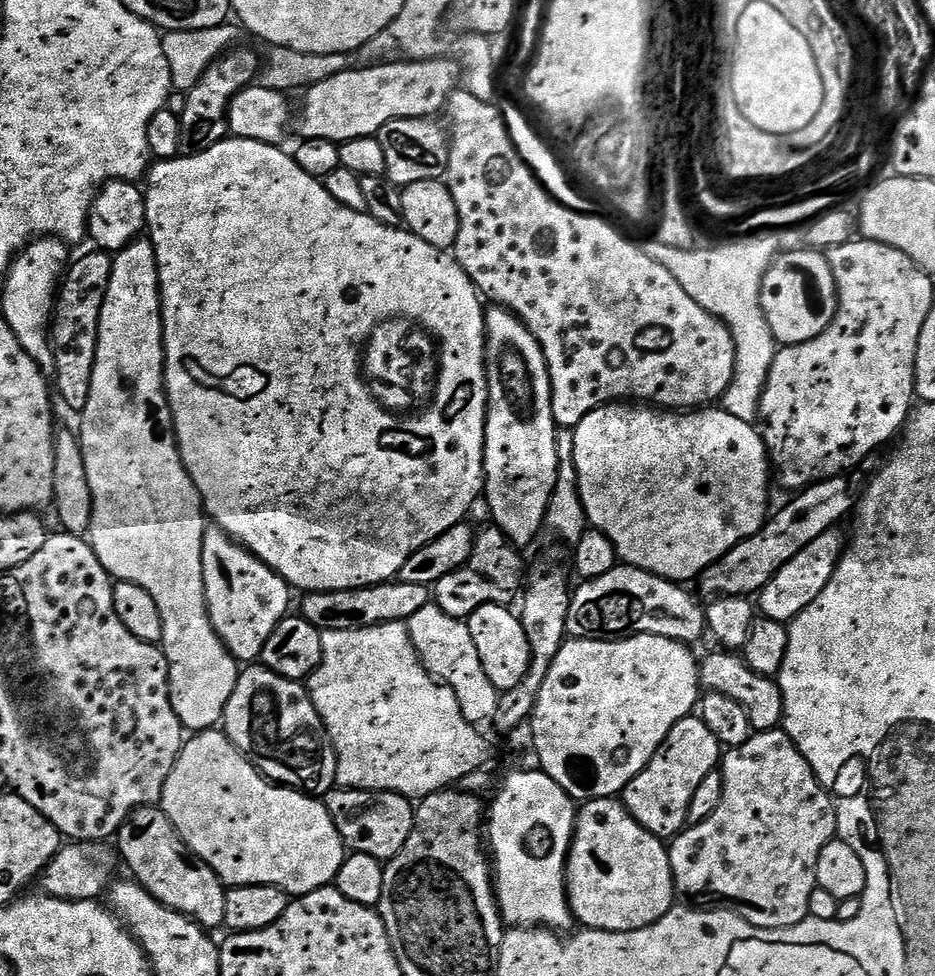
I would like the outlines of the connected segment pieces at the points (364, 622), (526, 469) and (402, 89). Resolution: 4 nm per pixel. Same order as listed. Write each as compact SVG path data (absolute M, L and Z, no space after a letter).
M387 580L384 584L371 584L365 588L334 590L333 592L309 592L302 599L299 615L319 628L330 630L358 630L366 626L378 626L386 622L407 622L418 610L430 603L430 588L426 584Z
M492 306L484 313L486 322L486 350L484 351L484 360L488 363L488 413L486 414L486 430L484 431L484 490L483 495L488 496L488 508L492 511L491 523L502 530L502 534L511 544L516 545L517 549L524 550L527 544L532 544L536 540L536 535L546 528L548 518L548 507L550 498L554 494L554 486L558 478L558 450L556 449L557 427L552 413L552 387L550 386L550 374L546 366L546 358L542 354L542 346L526 330L526 326L513 312L499 306Z
M437 58L434 60L410 60L407 62L376 62L373 68L356 68L349 66L345 72L334 74L334 78L326 78L326 82L318 82L318 86L307 89L303 93L304 101L298 104L298 115L294 120L294 128L301 132L304 140L333 140L336 144L344 144L354 138L376 136L386 122L405 120L406 118L432 118L436 111L443 109L452 93L457 91L462 80L462 69L455 59Z

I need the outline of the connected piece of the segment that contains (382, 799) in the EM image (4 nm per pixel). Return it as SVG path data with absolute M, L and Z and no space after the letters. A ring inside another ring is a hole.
M336 786L322 799L349 853L370 854L370 858L387 862L406 846L406 838L410 838L414 830L416 810L413 801L397 792L367 792L361 788Z

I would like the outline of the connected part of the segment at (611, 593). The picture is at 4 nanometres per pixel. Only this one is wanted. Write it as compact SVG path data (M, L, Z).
M621 563L602 578L583 581L573 591L570 614L566 614L568 636L578 640L603 640L626 636L661 636L695 645L695 640L706 632L706 612L687 592L687 587L655 576L641 568Z

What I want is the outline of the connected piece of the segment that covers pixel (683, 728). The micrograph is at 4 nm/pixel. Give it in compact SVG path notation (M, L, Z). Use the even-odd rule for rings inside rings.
M693 714L682 718L666 734L662 746L650 758L650 762L632 779L622 793L624 808L650 834L668 842L680 835L688 824L690 802L702 786L706 774L717 771L722 760L722 746L718 738L714 738L710 726Z

